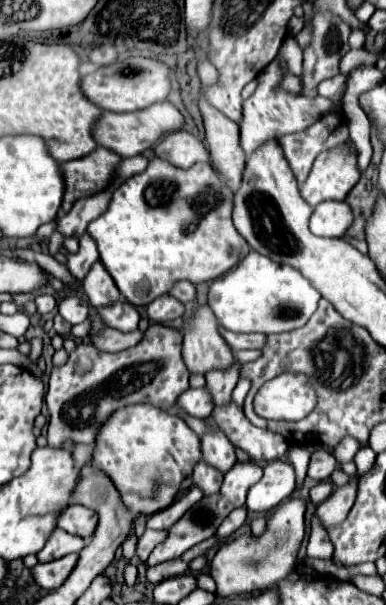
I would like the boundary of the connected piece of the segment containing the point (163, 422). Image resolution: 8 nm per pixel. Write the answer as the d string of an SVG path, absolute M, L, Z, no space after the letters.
M134 404L114 412L100 428L92 458L94 466L114 480L122 502L132 512L150 516L174 502L180 482L192 474L202 452L198 434L182 418L152 408L150 404Z

